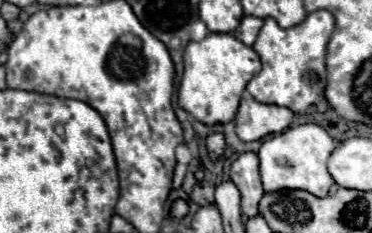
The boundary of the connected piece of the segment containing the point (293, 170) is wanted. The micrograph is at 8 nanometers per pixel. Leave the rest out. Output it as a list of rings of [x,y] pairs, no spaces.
[[[316,123],[290,127],[284,133],[266,137],[256,153],[260,159],[260,179],[264,191],[272,193],[280,189],[304,189],[316,197],[326,197],[330,185],[334,183],[326,169],[326,161],[334,147],[336,141]]]

